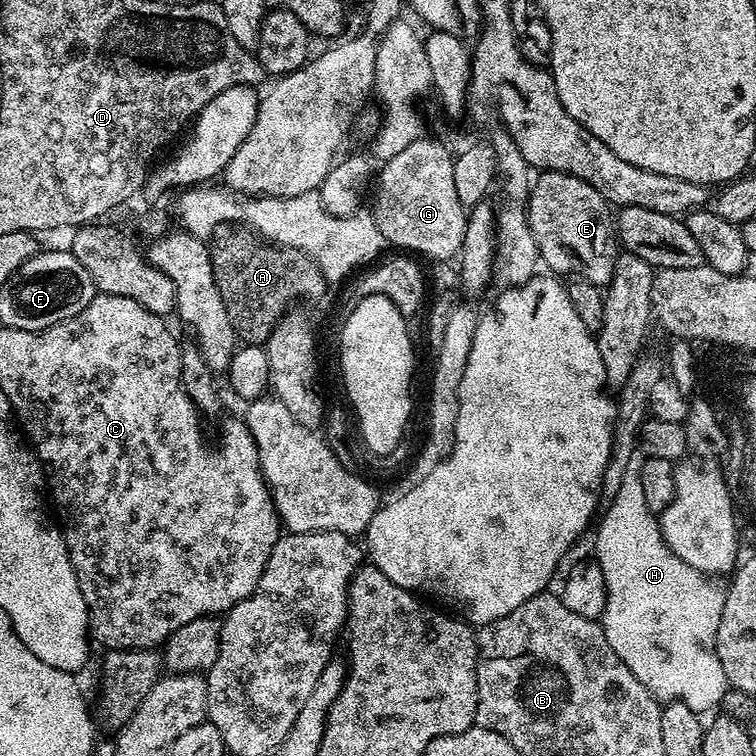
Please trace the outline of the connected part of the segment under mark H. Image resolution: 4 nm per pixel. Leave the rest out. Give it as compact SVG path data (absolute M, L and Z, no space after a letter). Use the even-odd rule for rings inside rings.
M637 454L630 458L630 462L626 462L626 474L622 474L622 487L618 490L618 494L614 494L614 498L607 503L608 510L599 517L596 528L596 553L594 559L598 566L602 566L602 578L606 578L606 606L602 617L602 627L606 634L606 642L610 642L610 646L614 646L614 654L618 654L618 658L622 658L622 662L626 662L626 666L630 666L630 670L634 674L634 678L638 678L638 682L642 682L642 686L646 686L646 690L650 690L650 694L661 702L671 702L680 700L686 706L690 706L690 710L694 710L697 714L704 714L707 708L712 708L724 696L724 691L729 691L730 685L726 674L722 670L722 662L718 662L718 654L716 653L716 635L718 634L718 622L722 618L722 606L724 605L725 589L720 588L715 579L704 573L694 570L694 566L686 566L686 562L682 562L682 558L678 558L666 546L666 542L660 533L660 522L657 513L651 512L646 506L646 498L642 491L642 466L645 457Z

